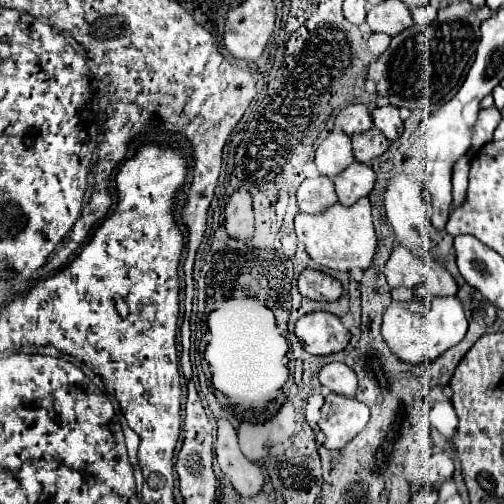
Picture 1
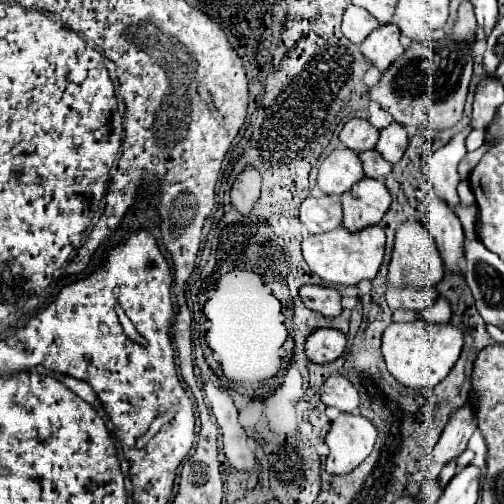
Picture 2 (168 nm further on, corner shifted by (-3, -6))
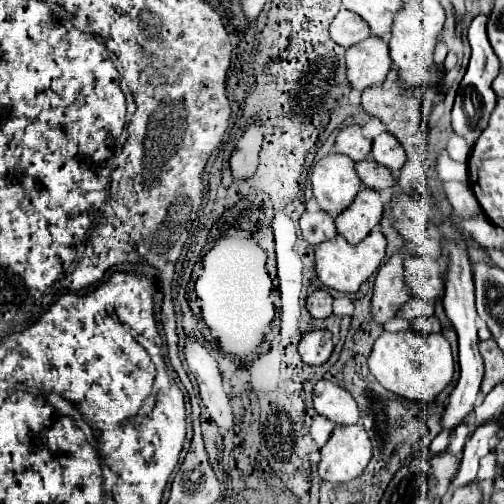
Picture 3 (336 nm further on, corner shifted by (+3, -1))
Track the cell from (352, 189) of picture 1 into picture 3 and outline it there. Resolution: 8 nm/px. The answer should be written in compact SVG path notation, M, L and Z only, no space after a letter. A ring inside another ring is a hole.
M360 190L356 202L336 218L338 234L344 236L350 244L362 242L382 220L382 198L376 190Z

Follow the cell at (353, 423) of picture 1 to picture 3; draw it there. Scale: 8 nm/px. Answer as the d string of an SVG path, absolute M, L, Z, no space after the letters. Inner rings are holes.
M362 424L360 426L336 426L330 440L322 446L320 454L322 454L322 460L318 464L318 476L332 484L346 484L346 482L360 478L360 474L366 470L372 458L372 442Z

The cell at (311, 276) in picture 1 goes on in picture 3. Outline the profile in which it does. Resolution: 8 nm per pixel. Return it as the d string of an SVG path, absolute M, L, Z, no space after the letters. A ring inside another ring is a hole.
M314 290L306 298L306 310L312 318L328 318L332 314L332 296L326 290Z

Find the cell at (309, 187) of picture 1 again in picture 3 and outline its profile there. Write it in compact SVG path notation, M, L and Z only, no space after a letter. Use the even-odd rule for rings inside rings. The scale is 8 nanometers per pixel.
M306 210L300 218L300 228L302 228L302 236L310 246L322 244L326 240L332 240L336 236L336 226L334 226L334 218L324 214L322 210L310 212Z

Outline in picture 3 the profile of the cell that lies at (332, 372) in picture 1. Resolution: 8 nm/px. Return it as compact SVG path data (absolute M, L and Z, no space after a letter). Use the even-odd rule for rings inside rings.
M320 380L314 386L314 408L320 416L332 420L338 426L360 422L360 412L354 398L344 388L328 380Z

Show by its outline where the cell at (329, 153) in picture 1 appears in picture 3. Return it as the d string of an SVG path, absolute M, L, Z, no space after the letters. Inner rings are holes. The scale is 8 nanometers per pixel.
M336 152L324 156L312 168L310 182L318 206L332 218L342 214L362 190L362 182L356 178L354 162Z

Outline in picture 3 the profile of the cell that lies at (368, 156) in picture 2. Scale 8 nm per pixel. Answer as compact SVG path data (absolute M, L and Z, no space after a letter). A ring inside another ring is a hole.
M372 160L356 162L356 172L358 172L358 178L362 180L362 184L376 192L394 188L394 184L396 184L392 172L384 170L384 166L376 166L376 162L372 162Z

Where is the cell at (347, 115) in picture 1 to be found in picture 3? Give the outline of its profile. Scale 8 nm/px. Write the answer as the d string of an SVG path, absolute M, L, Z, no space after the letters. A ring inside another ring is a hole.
M348 126L344 130L340 130L340 134L336 136L336 144L334 144L334 152L344 154L348 158L352 158L354 162L366 160L370 154L370 146L372 142L368 138L362 136L360 126Z

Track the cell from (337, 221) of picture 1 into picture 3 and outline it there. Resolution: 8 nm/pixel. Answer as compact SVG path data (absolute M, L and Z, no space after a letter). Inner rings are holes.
M376 228L376 230L372 230L372 234L368 234L368 238L364 238L356 246L352 246L344 238L336 236L328 242L322 242L320 246L316 246L314 252L316 252L316 274L318 274L320 282L324 286L334 288L344 294L356 294L360 290L360 286L378 270L384 254L386 254L386 238Z

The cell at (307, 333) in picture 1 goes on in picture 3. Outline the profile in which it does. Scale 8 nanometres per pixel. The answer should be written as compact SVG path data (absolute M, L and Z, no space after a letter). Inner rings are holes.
M314 330L302 336L298 344L298 354L304 364L318 366L330 358L332 348L332 334L328 330Z

